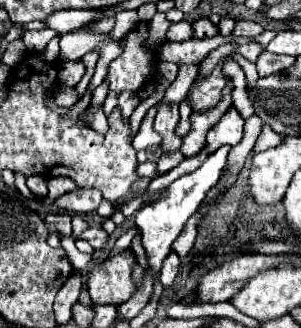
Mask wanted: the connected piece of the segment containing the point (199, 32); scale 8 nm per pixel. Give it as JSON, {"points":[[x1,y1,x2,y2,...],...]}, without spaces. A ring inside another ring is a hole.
{"points":[[201,18,201,20,193,22,193,30,195,30,195,38,207,38,207,30,213,32,213,34,209,34,209,36,217,36,217,34,219,34,219,26,213,24,213,22,207,20,207,18]]}

